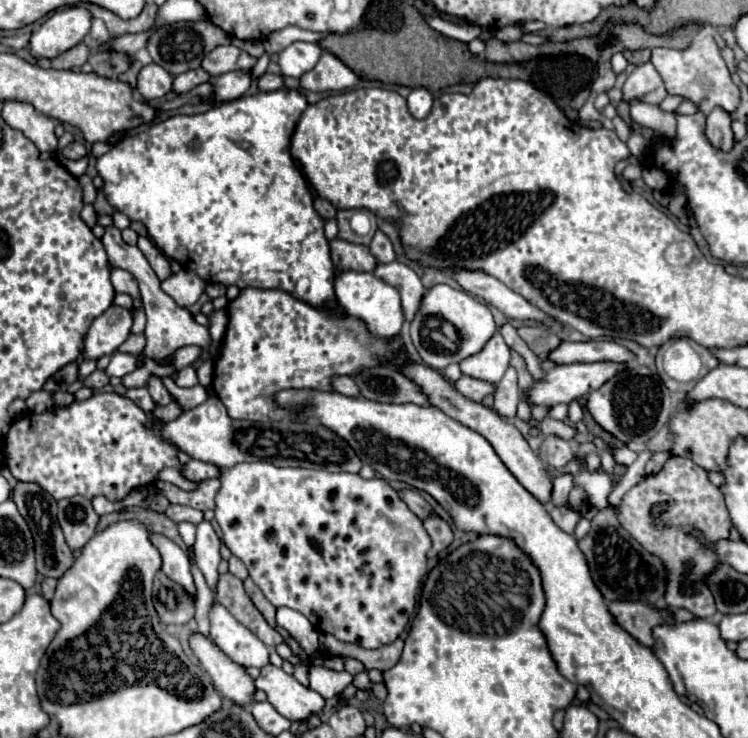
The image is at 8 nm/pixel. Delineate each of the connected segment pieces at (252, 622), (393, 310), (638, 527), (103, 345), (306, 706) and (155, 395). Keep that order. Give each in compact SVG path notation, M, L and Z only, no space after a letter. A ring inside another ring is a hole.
M230 572L220 576L220 582L216 586L216 602L226 606L230 614L250 628L268 648L274 648L282 642L282 636L264 620L264 616L258 612L258 608L252 604L248 594L244 592L242 580L232 576Z
M342 272L336 278L334 288L336 288L336 298L340 306L346 310L346 314L350 314L356 320L362 320L370 334L384 340L390 340L400 334L404 316L400 310L400 294L396 288L388 286L386 282L380 282L380 278L376 278L370 272Z
M672 456L658 474L646 476L638 486L634 486L622 500L618 522L628 530L650 554L656 554L664 560L668 570L668 590L666 604L670 608L684 608L698 618L712 618L716 614L714 598L708 594L708 586L704 586L704 578L718 566L716 554L712 550L704 550L698 540L690 538L686 532L698 528L706 540L714 542L720 538L728 538L728 530L732 526L728 518L728 510L724 506L724 496L720 490L708 480L704 468L694 464L690 458ZM656 502L664 502L668 508L662 514L666 522L666 530L656 530L652 526L650 510Z
M110 306L102 316L98 316L84 336L82 356L88 360L98 360L106 354L118 350L118 346L128 338L132 326L132 312L120 306Z
M272 664L262 668L262 674L256 678L256 688L264 690L268 694L268 702L292 722L308 720L326 704L318 692L302 686L294 676Z
M152 376L150 382L148 382L148 392L152 396L152 400L156 402L156 406L166 406L170 402L170 394L168 390L162 386L160 378L158 376Z

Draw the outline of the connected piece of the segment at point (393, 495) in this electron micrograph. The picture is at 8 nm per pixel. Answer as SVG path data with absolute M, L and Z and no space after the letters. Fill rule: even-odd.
M242 462L240 466L232 466L232 468L224 470L220 480L222 480L222 488L216 494L216 520L222 528L222 540L230 548L230 552L246 564L248 574L254 580L254 584L262 590L262 594L276 608L288 606L292 610L298 610L312 622L312 626L318 632L332 634L342 642L358 644L368 650L376 650L380 646L392 644L396 638L400 638L406 632L406 628L410 626L410 620L416 614L418 590L428 574L426 552L432 548L432 542L430 542L430 536L424 532L422 520L406 506L406 502L400 498L398 490L394 490L384 478L364 480L362 476L350 474L350 472L334 474L334 472L326 472L326 470L308 470L308 468L280 468L280 466L272 466L268 462ZM400 530L412 530L416 534L412 548L400 546L394 542L394 534Z

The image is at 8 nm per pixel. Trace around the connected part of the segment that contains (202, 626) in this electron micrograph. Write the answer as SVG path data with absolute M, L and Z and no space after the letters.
M192 562L192 576L194 576L194 584L198 588L198 594L196 594L196 622L198 622L198 630L208 636L208 612L212 608L212 602L214 602L214 594L208 590L208 584L202 576L202 572L196 568L196 564Z

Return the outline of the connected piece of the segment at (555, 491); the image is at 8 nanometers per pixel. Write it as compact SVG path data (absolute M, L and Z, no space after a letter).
M570 474L556 476L554 482L552 482L552 498L550 498L550 502L554 506L558 506L558 508L564 506L564 502L568 500L570 490L572 490L572 476Z

